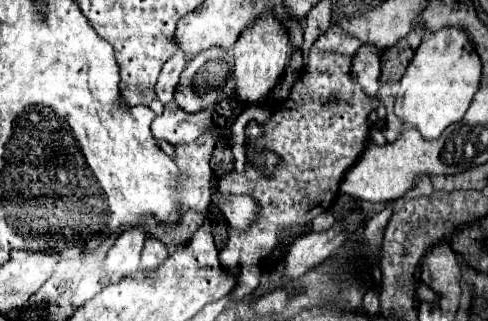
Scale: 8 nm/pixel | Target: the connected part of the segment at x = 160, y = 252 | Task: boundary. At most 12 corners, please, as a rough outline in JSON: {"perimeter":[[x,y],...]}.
{"perimeter":[[147,240],[141,252],[141,262],[151,270],[167,258],[169,250]]}

